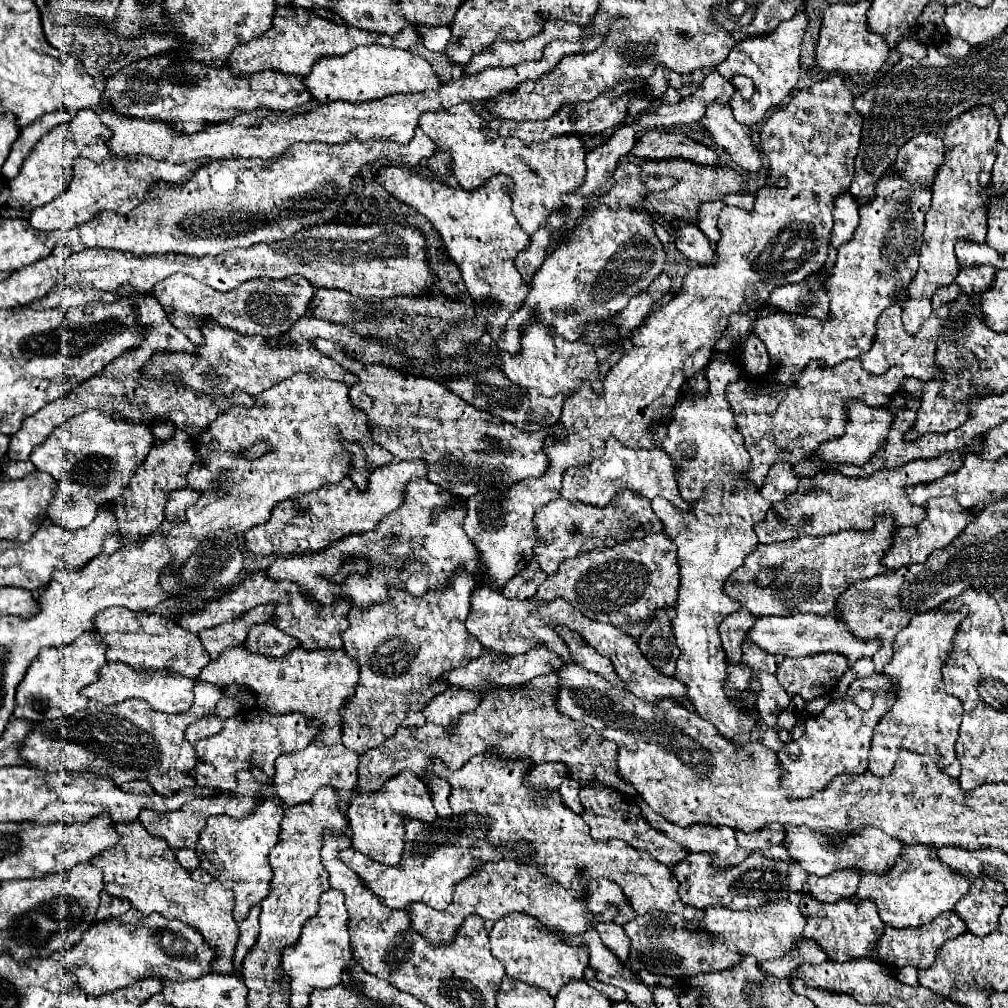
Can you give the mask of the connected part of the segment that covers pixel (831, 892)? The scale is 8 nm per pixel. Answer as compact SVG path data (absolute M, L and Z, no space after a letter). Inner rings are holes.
M856 868L836 870L830 876L818 878L816 884L810 884L808 892L810 892L810 896L814 896L820 902L836 902L842 898L850 898L856 894L860 876L862 874Z

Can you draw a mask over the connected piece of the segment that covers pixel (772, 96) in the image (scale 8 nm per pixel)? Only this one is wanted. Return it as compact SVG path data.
M798 10L794 14L794 18L780 22L772 32L762 34L762 36L750 36L750 38L744 38L742 42L738 42L730 50L728 58L716 66L716 70L724 78L730 78L734 74L744 74L744 76L750 76L756 84L756 92L754 92L752 100L742 100L740 94L732 96L732 100L730 100L734 118L740 124L750 126L750 124L760 122L770 108L778 106L792 94L792 90L800 78L798 56L800 56L800 42L806 32L806 26L808 26L808 14L806 14L806 10Z

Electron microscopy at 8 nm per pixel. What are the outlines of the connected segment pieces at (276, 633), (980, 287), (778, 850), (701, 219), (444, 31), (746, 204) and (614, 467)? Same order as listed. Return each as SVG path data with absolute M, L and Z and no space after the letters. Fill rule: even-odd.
M258 624L258 626L250 628L246 644L254 652L280 658L280 656L288 654L292 648L296 648L298 640L288 636L288 634L284 634L282 630L278 630L272 624Z
M978 264L978 266L968 266L968 268L962 268L958 278L956 278L956 284L960 286L960 290L968 296L980 296L982 292L986 292L992 282L996 280L996 272L998 268L994 266L988 266L988 264Z
M776 844L776 846L768 848L768 850L764 850L762 856L770 858L770 860L774 860L774 862L786 862L786 864L792 864L792 862L794 862L794 860L790 858L790 854L788 854L788 850L786 850L784 844Z
M704 202L698 206L698 228L706 234L712 248L716 246L716 240L720 238L718 236L720 230L718 230L716 222L718 222L718 214L722 208L724 208L722 202Z
M416 26L422 34L422 44L432 52L446 52L446 46L450 42L450 28L448 26L436 26L436 28L424 28Z
M738 190L738 192L730 192L726 196L722 196L722 202L724 204L730 204L730 206L742 206L746 210L752 210L752 204L754 204L754 194L752 192L744 192L744 190Z
M612 438L604 446L604 454L600 458L596 458L588 466L570 468L570 472L564 474L562 496L568 500L574 500L574 502L584 502L584 504L592 504L592 506L606 506L608 500L616 500L616 496L620 496L622 492L632 492L632 494L644 496L648 500L656 498L656 496L664 496L674 506L688 510L694 506L694 502L686 502L680 496L676 476L678 476L678 466L664 450L660 450L660 448L632 450L624 444L620 444L616 438Z

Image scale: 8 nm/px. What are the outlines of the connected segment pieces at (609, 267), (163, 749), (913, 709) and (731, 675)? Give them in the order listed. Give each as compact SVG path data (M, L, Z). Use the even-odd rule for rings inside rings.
M620 162L614 172L614 186L606 194L588 196L588 202L584 204L582 214L576 220L576 226L572 228L568 240L562 242L560 248L556 248L536 270L524 306L538 310L540 320L548 326L554 326L556 336L562 336L566 340L578 340L582 336L584 324L606 320L624 310L628 306L628 300L640 290L648 288L648 284L662 272L666 252L662 242L656 238L654 228L650 226L650 216L646 214L642 200L648 190L664 190L670 188L672 182L676 180L670 176L644 178L640 166L632 162Z
M196 680L194 702L186 712L164 714L152 710L148 702L124 700L120 704L104 706L90 700L88 706L70 718L46 720L36 724L36 732L24 742L24 758L32 760L32 766L48 772L102 772L112 776L116 784L146 780L155 792L168 798L178 794L182 788L195 785L190 770L196 764L194 746L184 738L186 728L214 712L222 690Z
M966 608L958 612L944 610L926 610L920 616L914 616L910 624L894 640L894 656L890 664L884 666L884 674L892 676L900 684L900 696L896 704L882 716L874 728L872 750L868 770L876 776L888 776L898 758L898 750L906 748L918 754L928 754L936 764L950 764L956 760L954 744L958 740L962 704L956 696L950 696L944 690L940 668L952 650L952 642L958 630L960 620L964 620ZM944 756L944 760L936 760Z
M728 662L728 680L726 680L728 696L734 698L736 690L746 690L748 682L750 682L750 676L752 676L752 670L746 664L734 666L734 664Z

